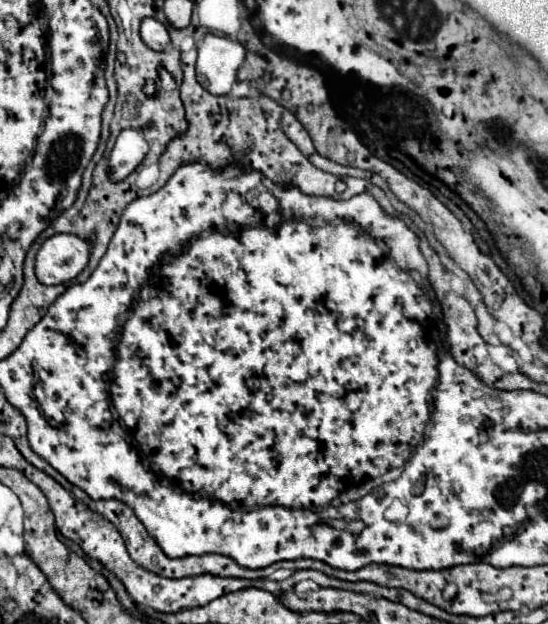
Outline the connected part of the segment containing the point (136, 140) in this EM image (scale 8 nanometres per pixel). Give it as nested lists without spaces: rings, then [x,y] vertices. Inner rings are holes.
[[[123,129],[115,141],[115,147],[109,157],[111,181],[125,179],[135,167],[145,159],[149,145],[139,129]]]

